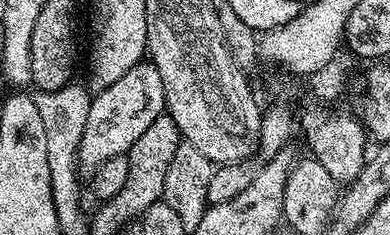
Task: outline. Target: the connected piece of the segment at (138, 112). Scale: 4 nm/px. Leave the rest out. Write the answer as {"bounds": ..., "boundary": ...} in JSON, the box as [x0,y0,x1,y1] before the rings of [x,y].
{"bounds":[79,62,165,166],"boundary":[[[151,62],[136,64],[126,70],[118,82],[99,89],[93,95],[90,118],[86,118],[80,143],[79,159],[91,166],[98,166],[110,158],[127,154],[130,146],[134,146],[134,142],[138,142],[138,137],[150,126],[150,122],[165,115],[165,112],[162,74],[158,74]]]}

